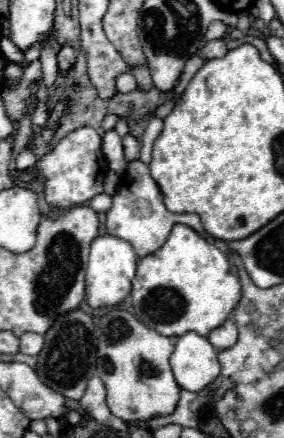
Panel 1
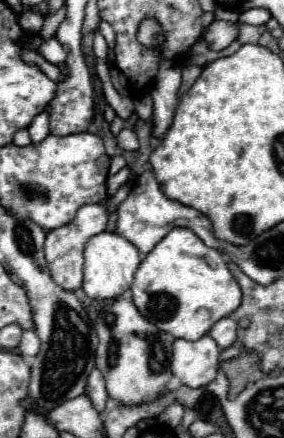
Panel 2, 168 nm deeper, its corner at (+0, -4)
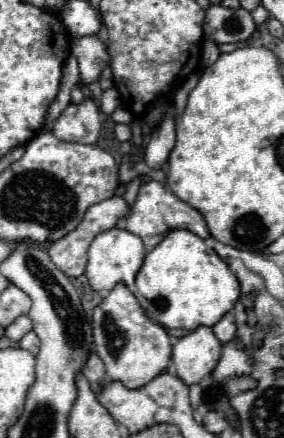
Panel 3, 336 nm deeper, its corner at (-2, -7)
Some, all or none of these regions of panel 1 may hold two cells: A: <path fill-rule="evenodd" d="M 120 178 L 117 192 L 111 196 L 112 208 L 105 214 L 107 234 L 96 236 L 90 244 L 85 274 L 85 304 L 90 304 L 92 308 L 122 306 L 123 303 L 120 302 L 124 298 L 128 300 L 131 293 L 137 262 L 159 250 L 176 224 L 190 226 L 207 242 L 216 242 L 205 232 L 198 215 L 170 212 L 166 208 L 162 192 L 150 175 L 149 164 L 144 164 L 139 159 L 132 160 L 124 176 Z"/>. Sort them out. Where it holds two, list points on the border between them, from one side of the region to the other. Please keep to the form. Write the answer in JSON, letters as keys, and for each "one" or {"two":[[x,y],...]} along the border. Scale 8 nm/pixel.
{"A":{"two":[[107,232],[109,235],[115,235],[124,239],[131,246],[138,259]]}}

